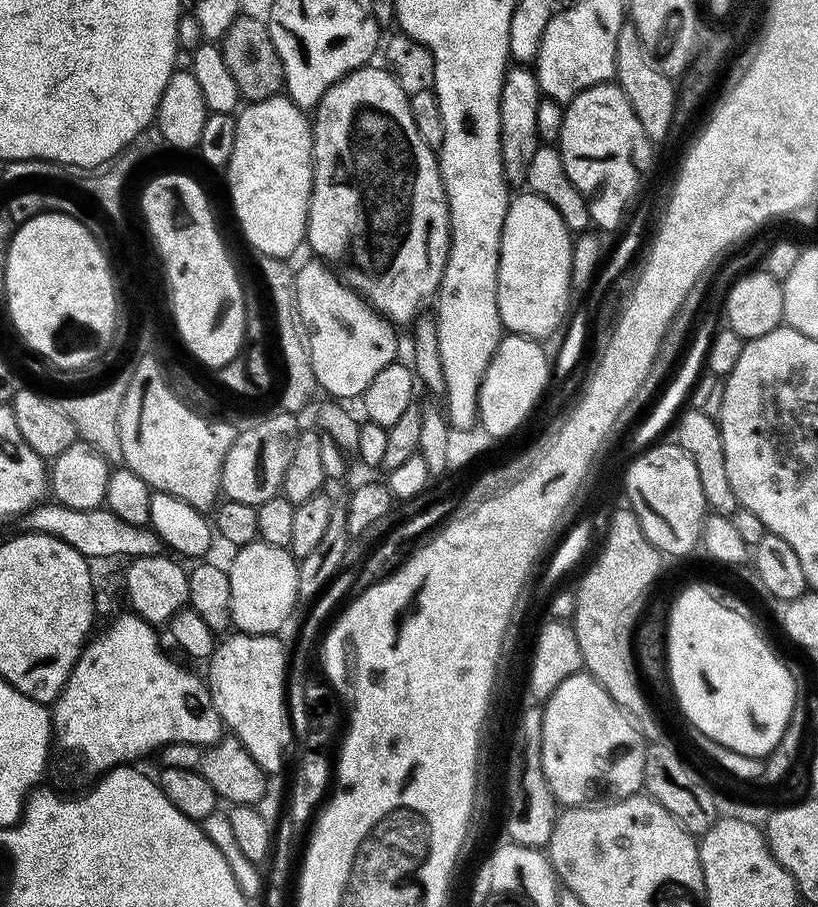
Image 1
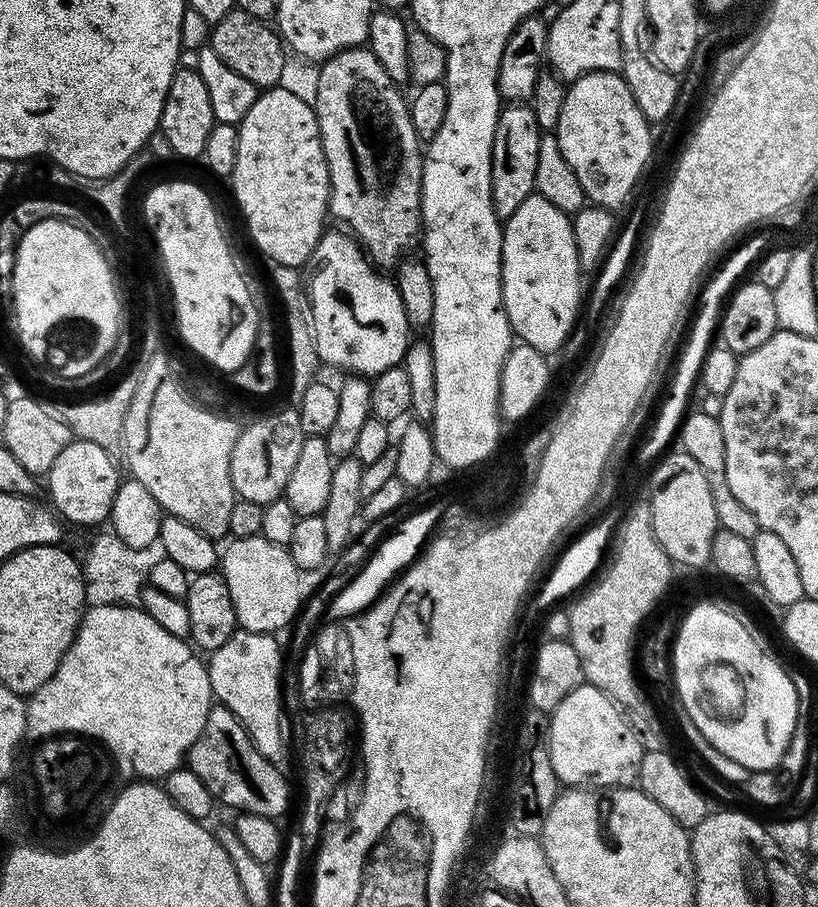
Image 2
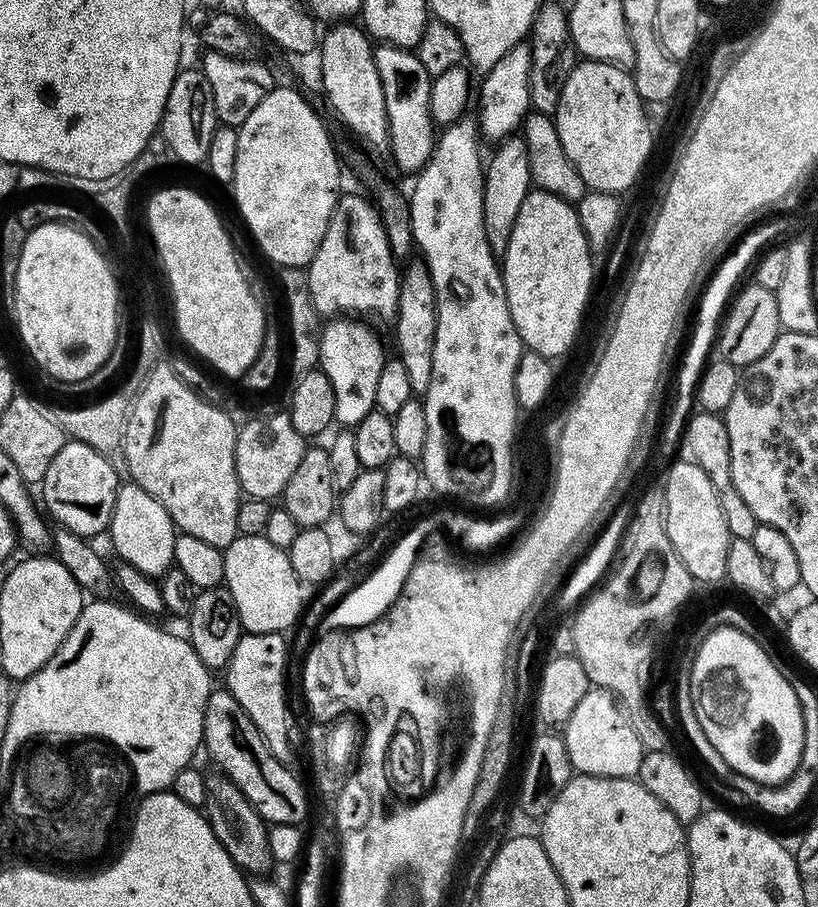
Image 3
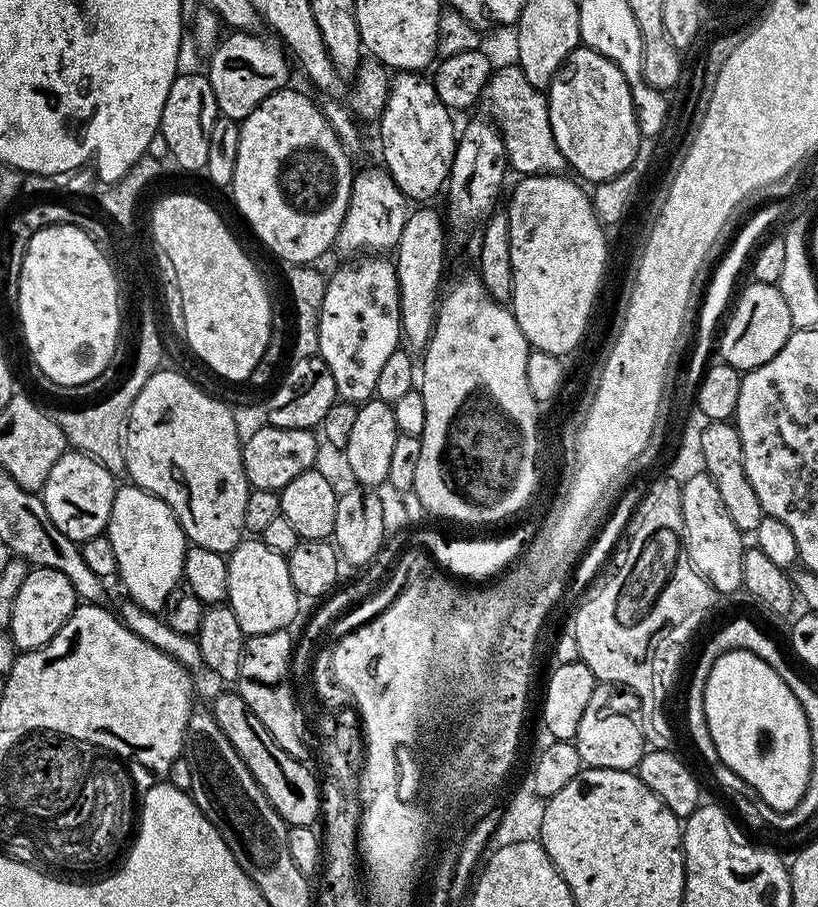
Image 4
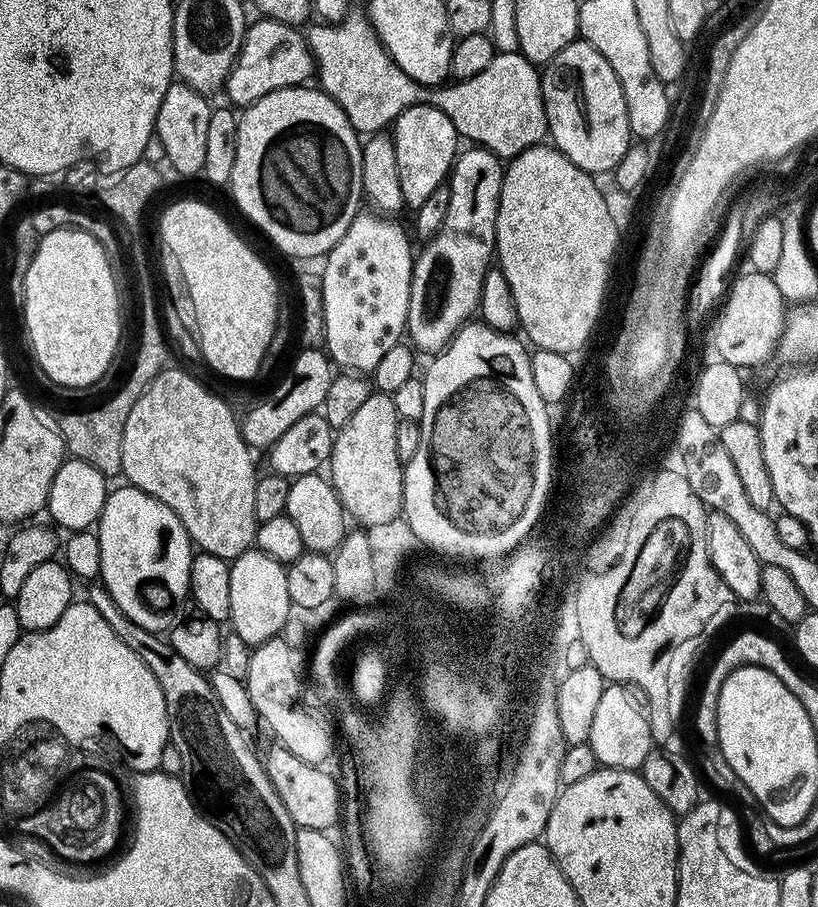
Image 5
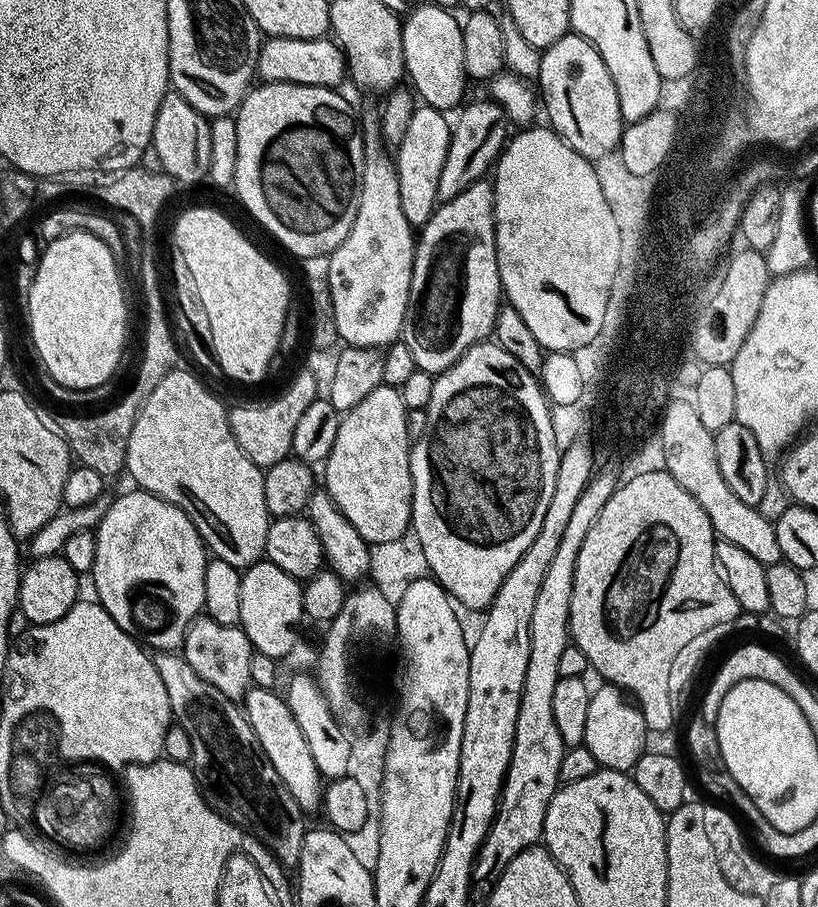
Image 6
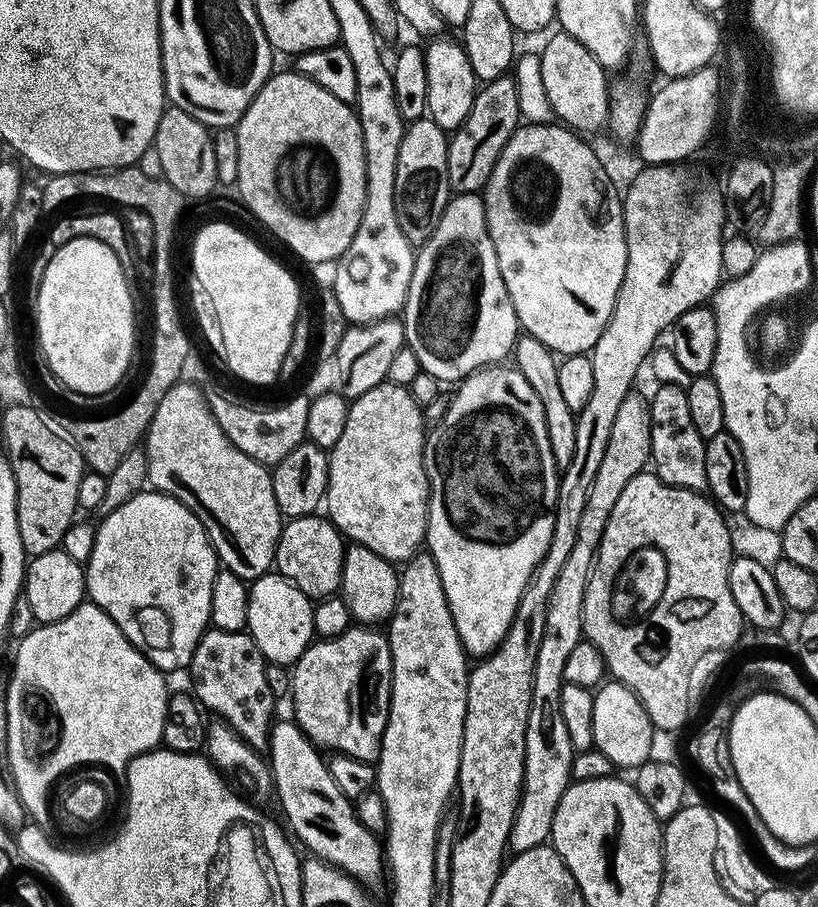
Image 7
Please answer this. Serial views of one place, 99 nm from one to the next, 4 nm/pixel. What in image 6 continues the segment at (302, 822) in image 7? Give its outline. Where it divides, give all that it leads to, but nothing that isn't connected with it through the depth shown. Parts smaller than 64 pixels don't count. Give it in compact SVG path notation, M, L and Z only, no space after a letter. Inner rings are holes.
M252 687L242 702L242 708L267 756L274 766L291 797L298 802L303 812L321 807L323 803L324 780L314 762L313 752L298 726L286 700L274 690Z

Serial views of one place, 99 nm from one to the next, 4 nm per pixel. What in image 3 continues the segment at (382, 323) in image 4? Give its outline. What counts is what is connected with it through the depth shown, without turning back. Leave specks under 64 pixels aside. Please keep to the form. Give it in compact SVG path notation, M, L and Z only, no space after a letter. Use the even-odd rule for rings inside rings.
M332 318L323 325L320 338L318 367L330 378L334 386L335 423L340 426L355 426L376 408L374 393L378 377L386 359L380 336L360 318Z

